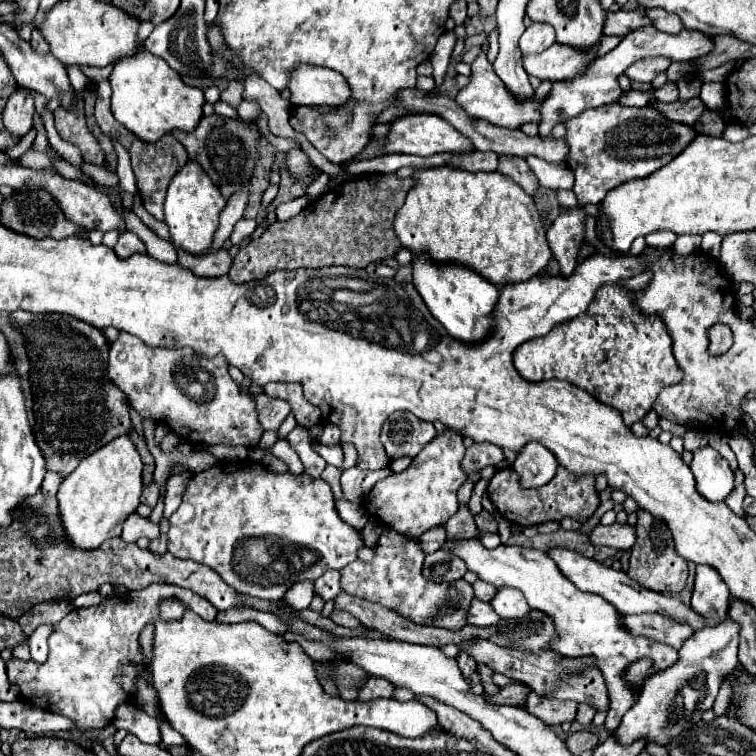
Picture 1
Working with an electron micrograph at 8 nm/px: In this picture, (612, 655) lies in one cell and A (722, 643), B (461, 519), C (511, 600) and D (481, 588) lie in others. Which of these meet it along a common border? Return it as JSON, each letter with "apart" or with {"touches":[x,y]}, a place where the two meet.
{"A":{"touches":[668,665]},"B":{"touches":[462,537]},"C":{"touches":[520,592]},"D":{"touches":[488,583]}}

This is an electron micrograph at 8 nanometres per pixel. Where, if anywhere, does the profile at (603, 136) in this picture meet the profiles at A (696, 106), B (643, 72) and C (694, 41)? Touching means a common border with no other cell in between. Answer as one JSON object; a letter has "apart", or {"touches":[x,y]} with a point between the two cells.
{"A":{"touches":[668,117]},"B":"apart","C":{"touches":[590,109]}}

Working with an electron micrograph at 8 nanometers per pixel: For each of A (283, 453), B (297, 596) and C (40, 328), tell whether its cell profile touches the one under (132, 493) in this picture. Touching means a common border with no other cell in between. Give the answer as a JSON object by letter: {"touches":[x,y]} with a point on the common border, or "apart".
{"A":"apart","B":"apart","C":{"touches":[97,449]}}

